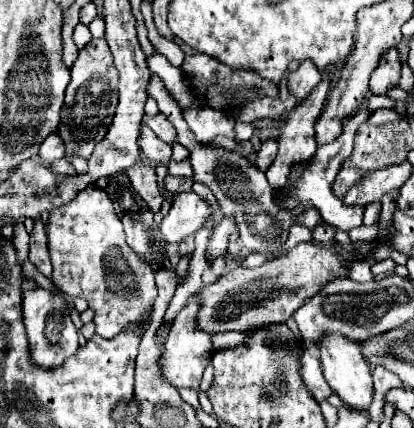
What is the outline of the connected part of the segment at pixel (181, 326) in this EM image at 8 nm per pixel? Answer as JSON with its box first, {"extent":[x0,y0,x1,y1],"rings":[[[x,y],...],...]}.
{"extent":[160,293,212,389],"rings":[[[194,293],[188,297],[186,305],[182,307],[182,311],[174,317],[166,347],[164,347],[164,357],[160,359],[160,367],[162,367],[162,375],[168,383],[176,385],[176,387],[188,387],[188,389],[198,389],[202,373],[206,369],[206,365],[212,359],[212,341],[210,335],[202,329],[198,329],[196,317],[200,311],[200,293]]]}

